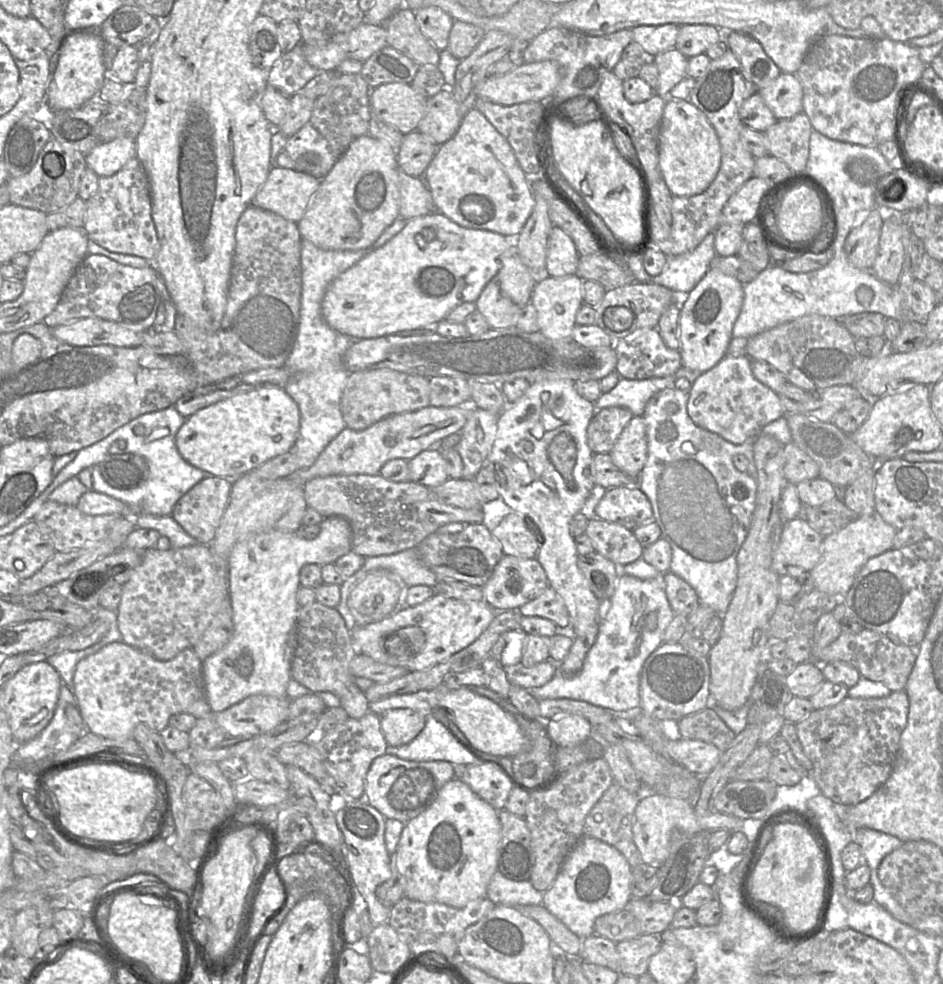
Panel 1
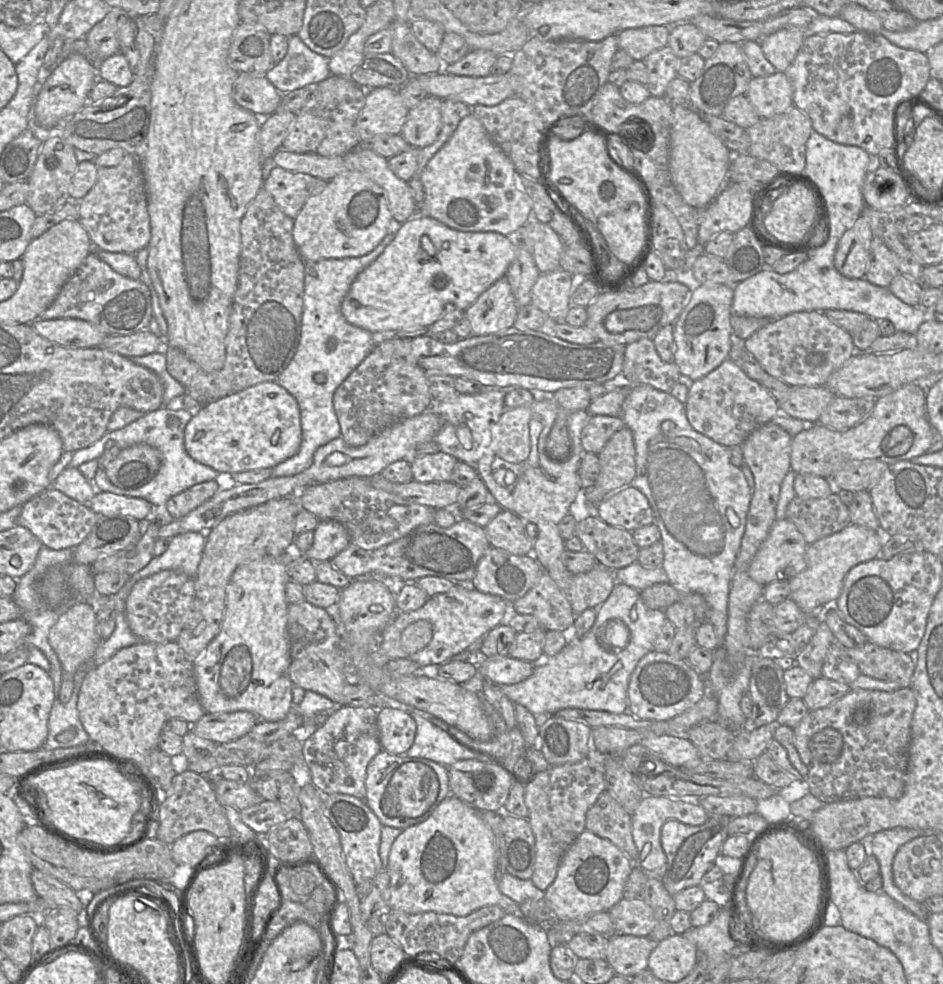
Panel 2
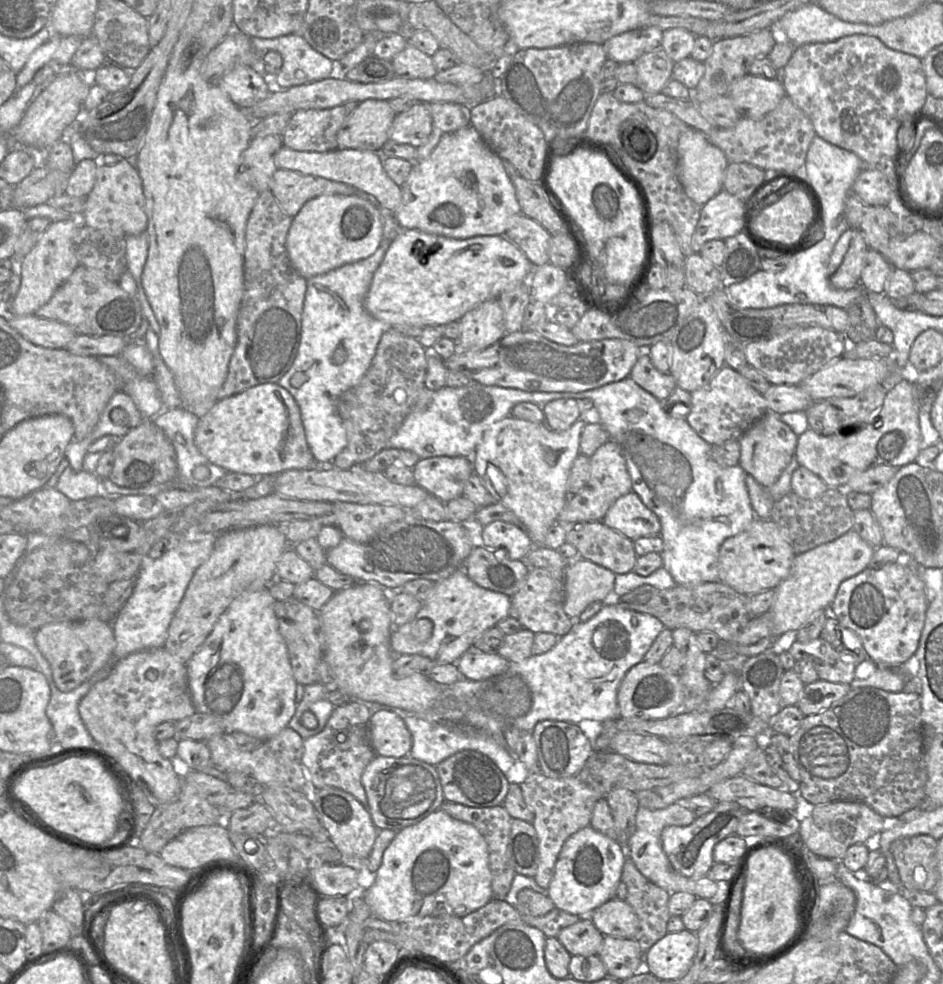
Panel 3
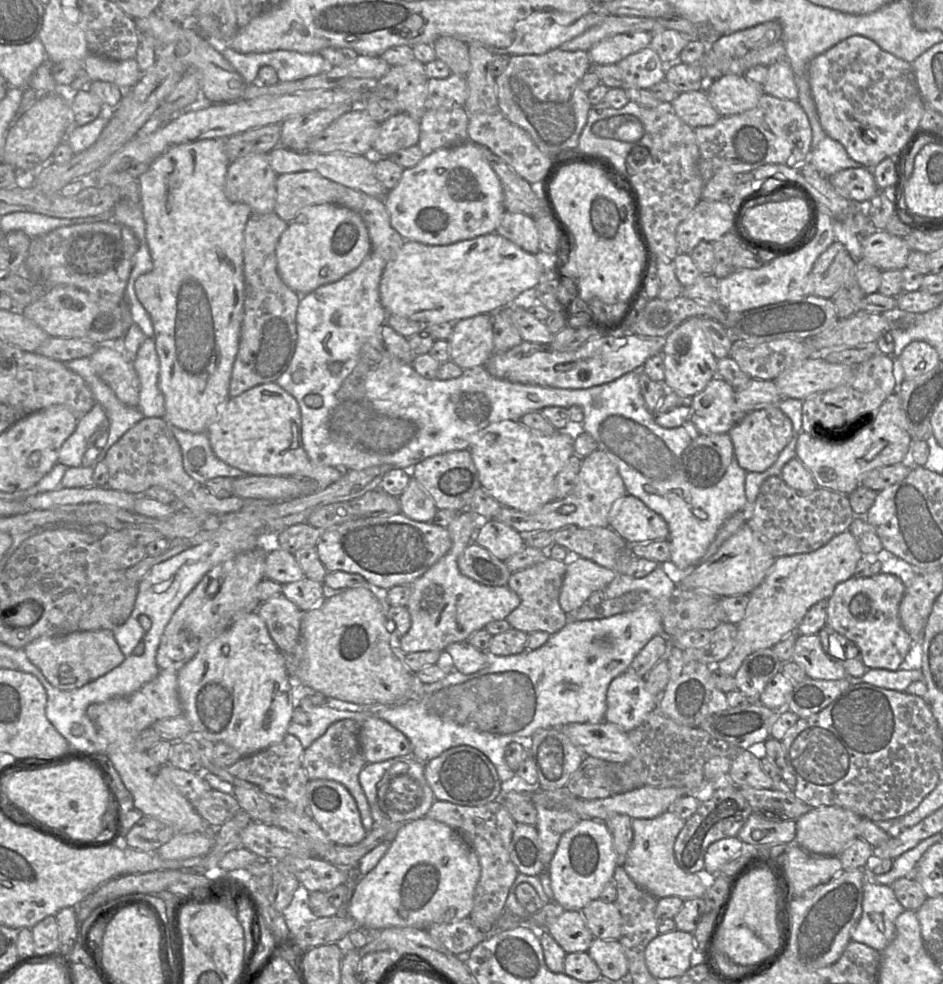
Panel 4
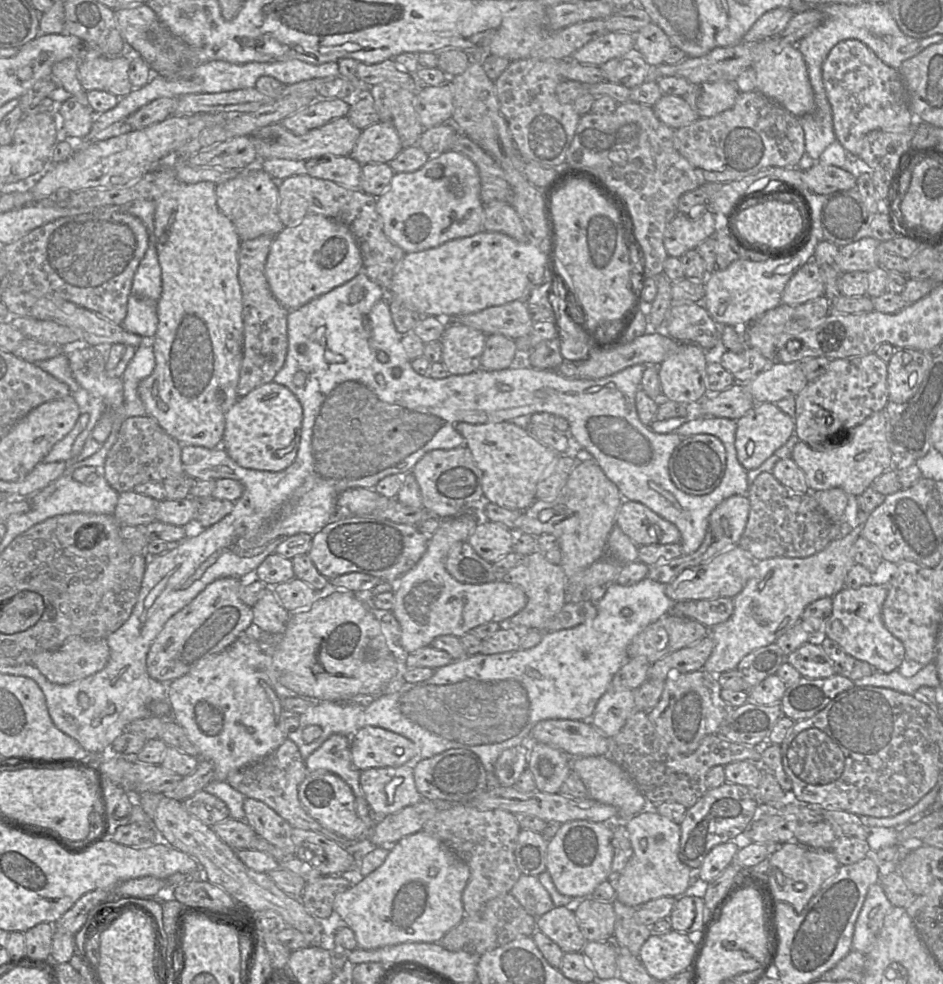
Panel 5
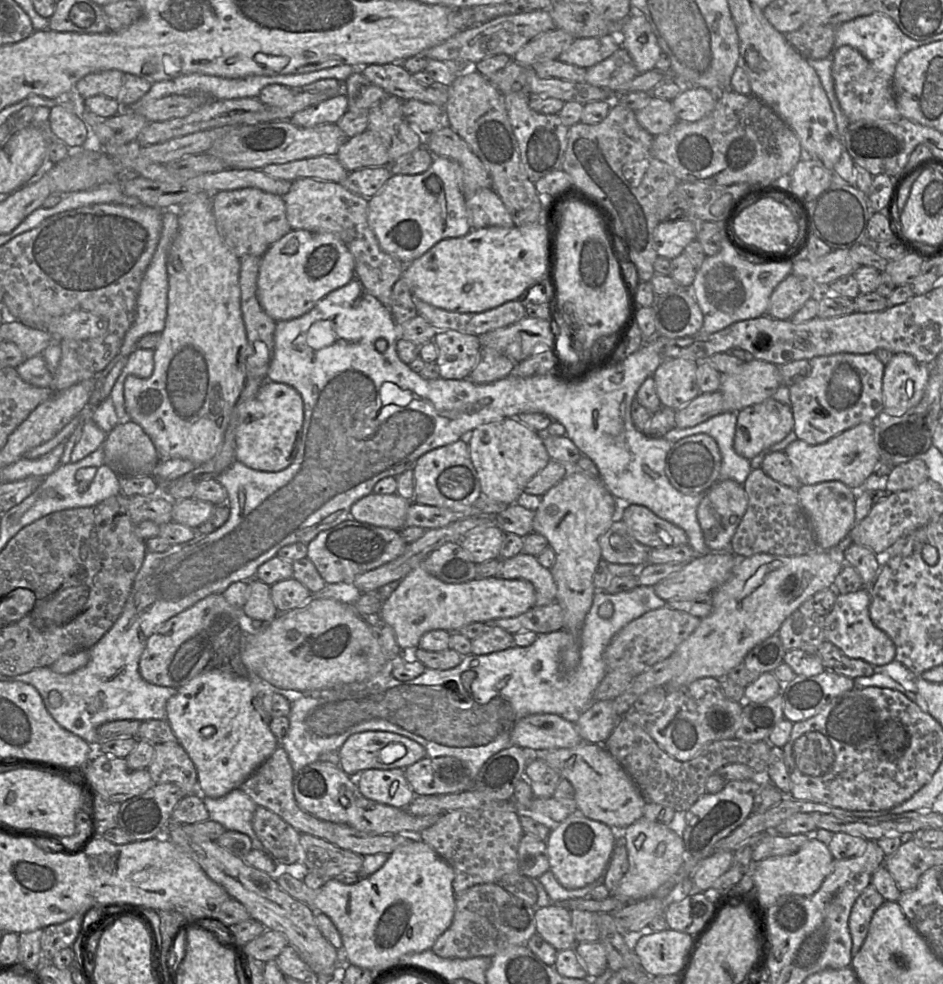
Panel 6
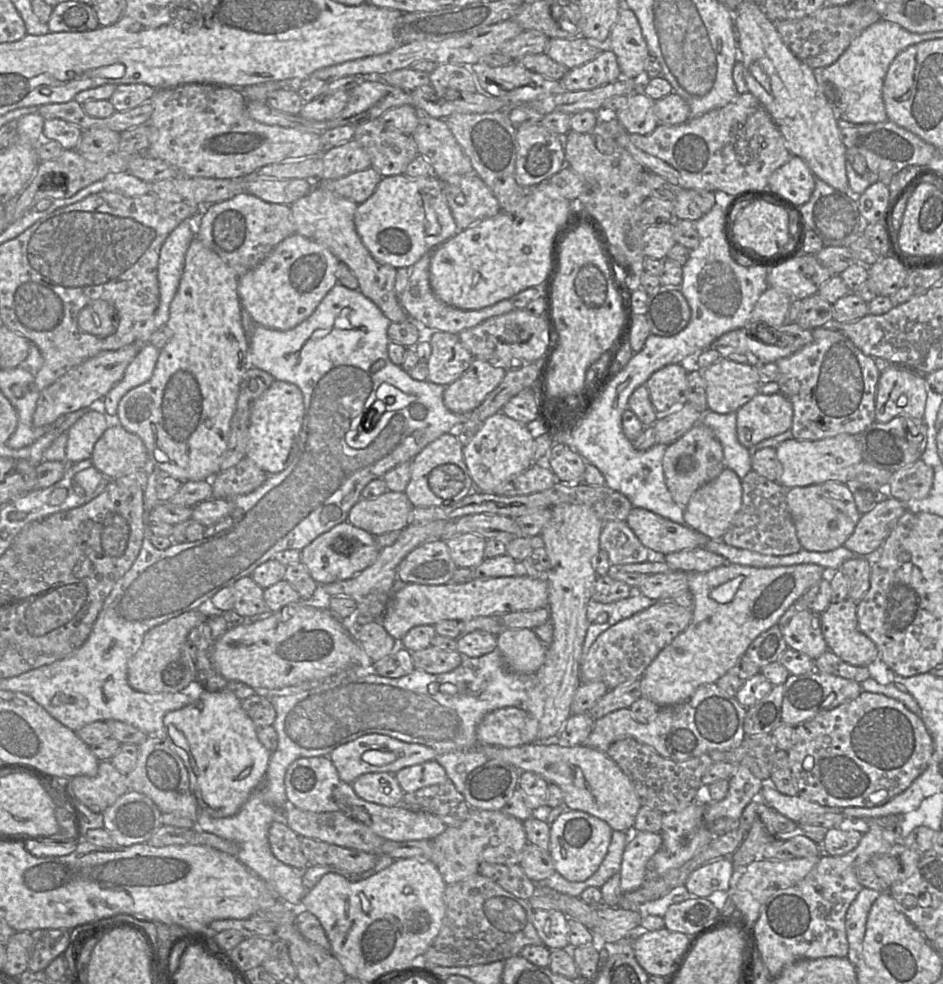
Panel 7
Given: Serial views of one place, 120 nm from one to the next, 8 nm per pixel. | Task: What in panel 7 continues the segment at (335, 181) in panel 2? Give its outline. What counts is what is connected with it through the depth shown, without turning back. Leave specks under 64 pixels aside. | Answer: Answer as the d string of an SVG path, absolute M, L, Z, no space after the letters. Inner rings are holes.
M293 233L257 266L239 276L237 291L241 307L258 326L291 330L307 319L338 283L336 270L339 262L325 246Z

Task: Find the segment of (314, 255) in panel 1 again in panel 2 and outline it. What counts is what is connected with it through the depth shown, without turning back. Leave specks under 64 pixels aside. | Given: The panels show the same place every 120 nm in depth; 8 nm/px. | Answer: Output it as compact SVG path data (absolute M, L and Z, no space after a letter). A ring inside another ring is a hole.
M393 218L390 222L389 232L384 236L379 245L366 255L360 257L305 261L300 340L293 359L276 380L276 382L286 389L298 402L300 409L302 440L300 448L294 456L284 460L272 468L272 477L293 476L305 471L312 465L314 453L320 446L341 436L340 424L333 407L334 393L339 385L367 357L376 345L372 333L346 321L341 313L341 304L358 274L375 261L384 249L392 242L396 233L400 229L401 224L402 223L397 222ZM330 338L336 339L336 347L331 351L327 348L327 343Z

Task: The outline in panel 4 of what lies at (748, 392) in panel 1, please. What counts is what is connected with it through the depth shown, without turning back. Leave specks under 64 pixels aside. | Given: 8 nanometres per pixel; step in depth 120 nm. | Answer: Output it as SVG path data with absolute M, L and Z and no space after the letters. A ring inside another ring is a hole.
M715 376L706 387L694 395L689 422L703 435L730 432L747 413L738 407L736 389Z

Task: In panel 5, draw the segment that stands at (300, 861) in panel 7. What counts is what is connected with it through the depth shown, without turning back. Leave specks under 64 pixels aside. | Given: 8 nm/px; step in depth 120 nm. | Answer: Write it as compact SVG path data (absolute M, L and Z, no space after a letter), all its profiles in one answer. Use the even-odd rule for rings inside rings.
M246 797L243 803L246 822L255 833L282 852L295 855L292 827L265 803Z

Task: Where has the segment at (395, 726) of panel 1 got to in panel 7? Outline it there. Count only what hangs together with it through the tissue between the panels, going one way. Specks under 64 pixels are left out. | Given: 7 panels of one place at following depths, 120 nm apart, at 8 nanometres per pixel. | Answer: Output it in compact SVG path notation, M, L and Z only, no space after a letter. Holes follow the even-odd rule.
M366 734L334 749L329 758L336 767L340 779L352 784L367 773L395 774L403 768L434 760L435 751L427 746L406 743L382 734Z

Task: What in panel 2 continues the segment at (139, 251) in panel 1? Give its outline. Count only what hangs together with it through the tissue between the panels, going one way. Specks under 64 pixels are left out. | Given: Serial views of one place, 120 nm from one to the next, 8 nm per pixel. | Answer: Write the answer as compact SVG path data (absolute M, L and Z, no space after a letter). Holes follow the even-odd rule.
M126 154L123 161L114 167L98 167L97 181L78 204L79 222L87 231L93 246L108 252L135 254L146 248L151 239L150 217L143 172L134 154Z

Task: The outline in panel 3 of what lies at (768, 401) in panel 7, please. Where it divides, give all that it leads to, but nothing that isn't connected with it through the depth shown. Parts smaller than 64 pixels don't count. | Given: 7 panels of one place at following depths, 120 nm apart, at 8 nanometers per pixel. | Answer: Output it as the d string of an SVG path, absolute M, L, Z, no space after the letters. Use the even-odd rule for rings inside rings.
M768 411L740 438L739 466L763 488L769 488L779 478L795 454L798 436L779 415Z

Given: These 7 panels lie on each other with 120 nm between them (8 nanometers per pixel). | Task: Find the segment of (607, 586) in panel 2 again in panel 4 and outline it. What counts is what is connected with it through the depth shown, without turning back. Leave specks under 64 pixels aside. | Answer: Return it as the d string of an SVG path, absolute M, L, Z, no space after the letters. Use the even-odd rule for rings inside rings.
M570 558L560 591L560 607L566 614L577 610L594 591L605 589L616 576L614 571L591 560Z

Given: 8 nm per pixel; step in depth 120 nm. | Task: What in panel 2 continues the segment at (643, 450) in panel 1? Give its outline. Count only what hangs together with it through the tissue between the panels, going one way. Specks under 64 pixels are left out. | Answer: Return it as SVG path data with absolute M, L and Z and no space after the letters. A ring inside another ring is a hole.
M628 427L618 430L607 442L598 454L601 471L594 486L587 489L587 500L591 505L598 506L600 503L618 493L617 490L632 484L636 476L635 445L632 431Z

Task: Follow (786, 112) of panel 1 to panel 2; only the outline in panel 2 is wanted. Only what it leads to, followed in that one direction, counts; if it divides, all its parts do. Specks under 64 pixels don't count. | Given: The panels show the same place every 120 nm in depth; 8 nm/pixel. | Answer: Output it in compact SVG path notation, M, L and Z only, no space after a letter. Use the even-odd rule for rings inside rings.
M784 72L752 77L745 95L761 118L771 118L792 107L794 89Z

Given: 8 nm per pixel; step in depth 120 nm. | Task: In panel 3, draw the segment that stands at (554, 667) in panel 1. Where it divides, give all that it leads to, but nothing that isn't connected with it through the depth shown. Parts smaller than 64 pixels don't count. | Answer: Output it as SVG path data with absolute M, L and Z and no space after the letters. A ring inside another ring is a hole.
M470 648L456 662L461 678L480 681L507 670L510 662L498 653L484 653Z

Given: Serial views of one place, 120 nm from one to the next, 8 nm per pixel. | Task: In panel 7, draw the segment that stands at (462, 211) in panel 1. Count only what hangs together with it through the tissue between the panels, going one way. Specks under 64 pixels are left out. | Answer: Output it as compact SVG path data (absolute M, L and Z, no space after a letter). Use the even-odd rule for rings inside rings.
M433 173L418 177L408 177L405 174L382 177L372 195L358 204L354 224L363 244L374 259L396 269L411 267L425 252L433 251L458 232L443 192L443 181Z

